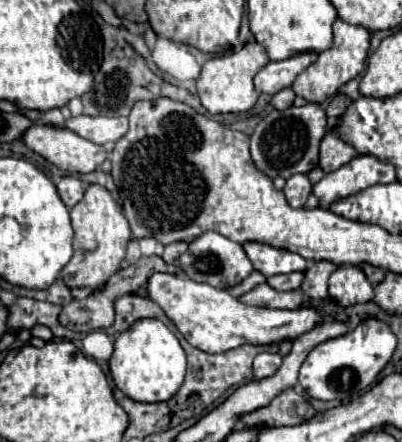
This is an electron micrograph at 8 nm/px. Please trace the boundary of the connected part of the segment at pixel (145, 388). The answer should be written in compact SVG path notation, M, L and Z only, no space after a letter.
M138 320L134 322L128 330L124 330L116 342L114 342L114 354L110 358L110 374L118 390L122 390L124 396L136 400L136 402L162 402L170 400L178 388L184 382L184 372L186 372L186 354L178 342L178 338L168 330L166 324L160 320Z

